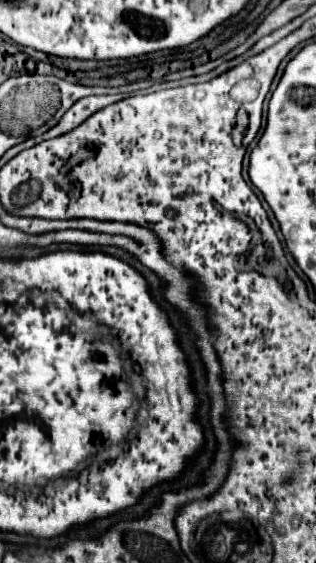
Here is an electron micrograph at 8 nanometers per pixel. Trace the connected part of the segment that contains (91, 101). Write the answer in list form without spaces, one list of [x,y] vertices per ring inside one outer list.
[[[92,95],[92,97],[84,97],[80,101],[76,101],[60,119],[60,123],[56,125],[56,131],[60,131],[60,135],[72,131],[74,127],[78,127],[84,119],[88,119],[90,115],[94,115],[98,109],[120,101],[120,95]]]

